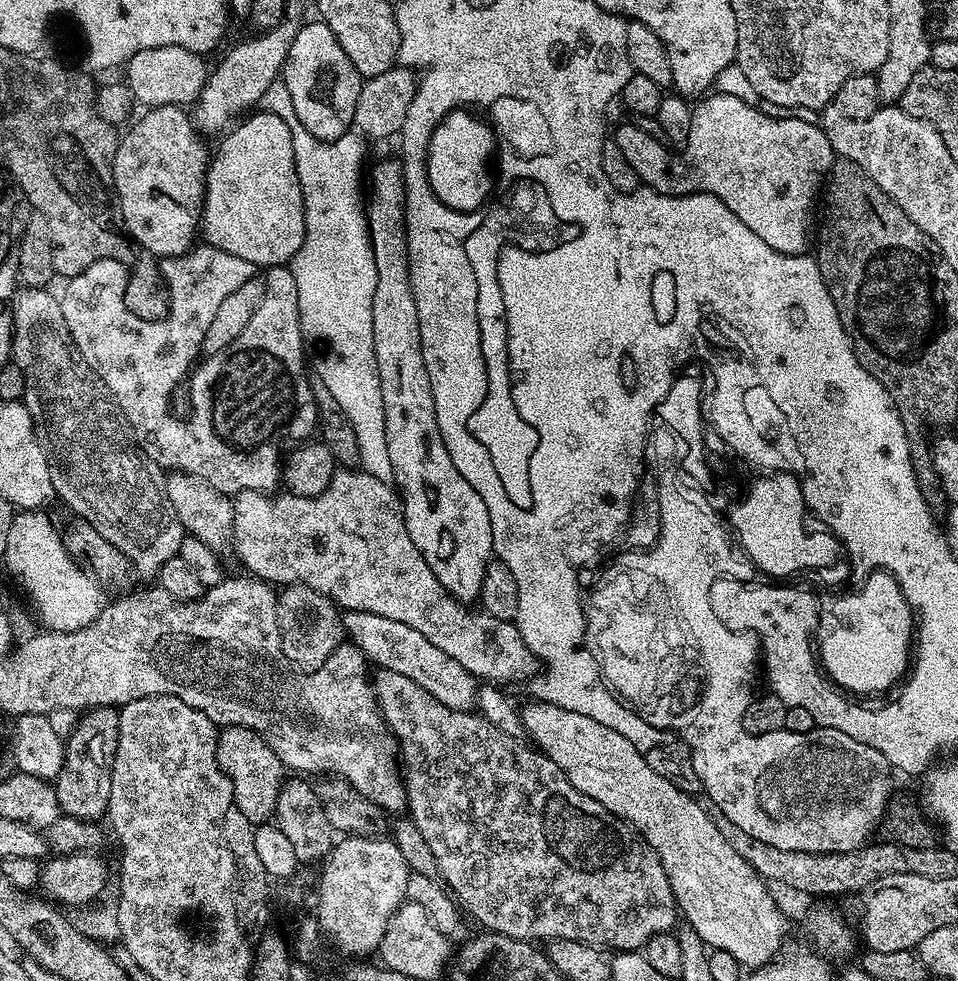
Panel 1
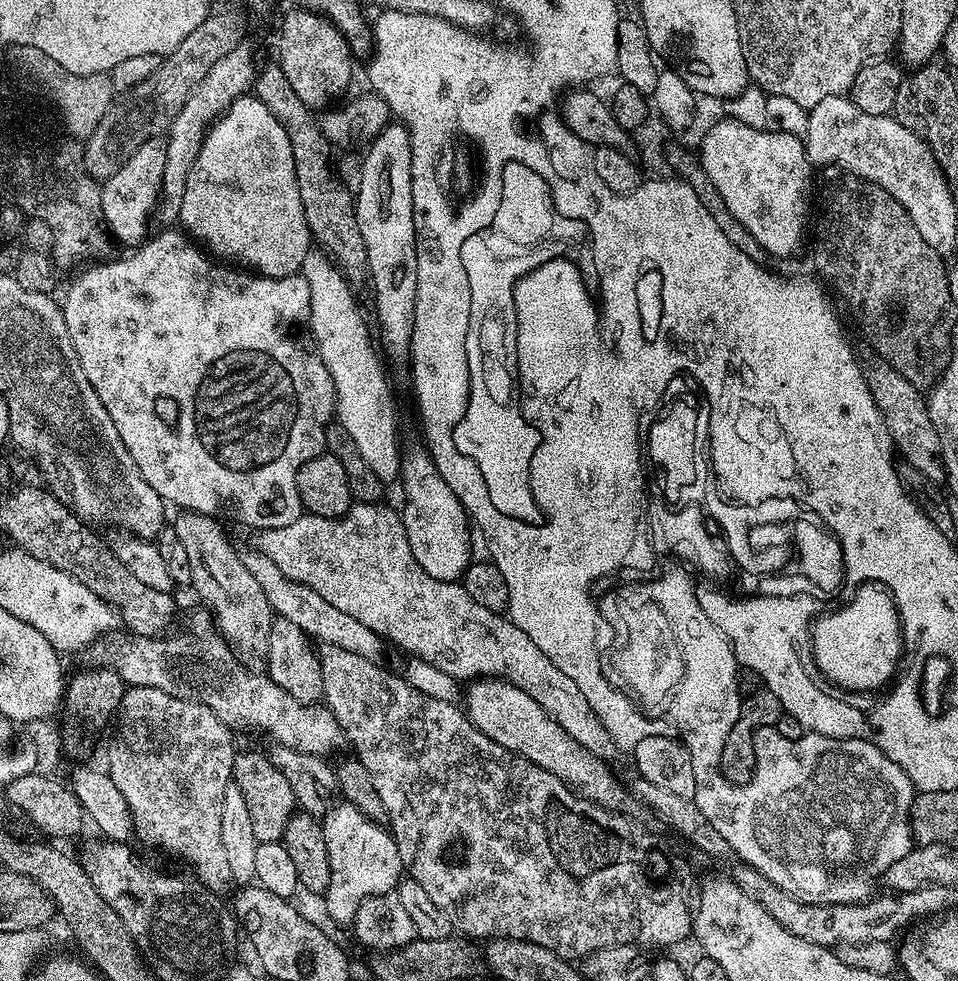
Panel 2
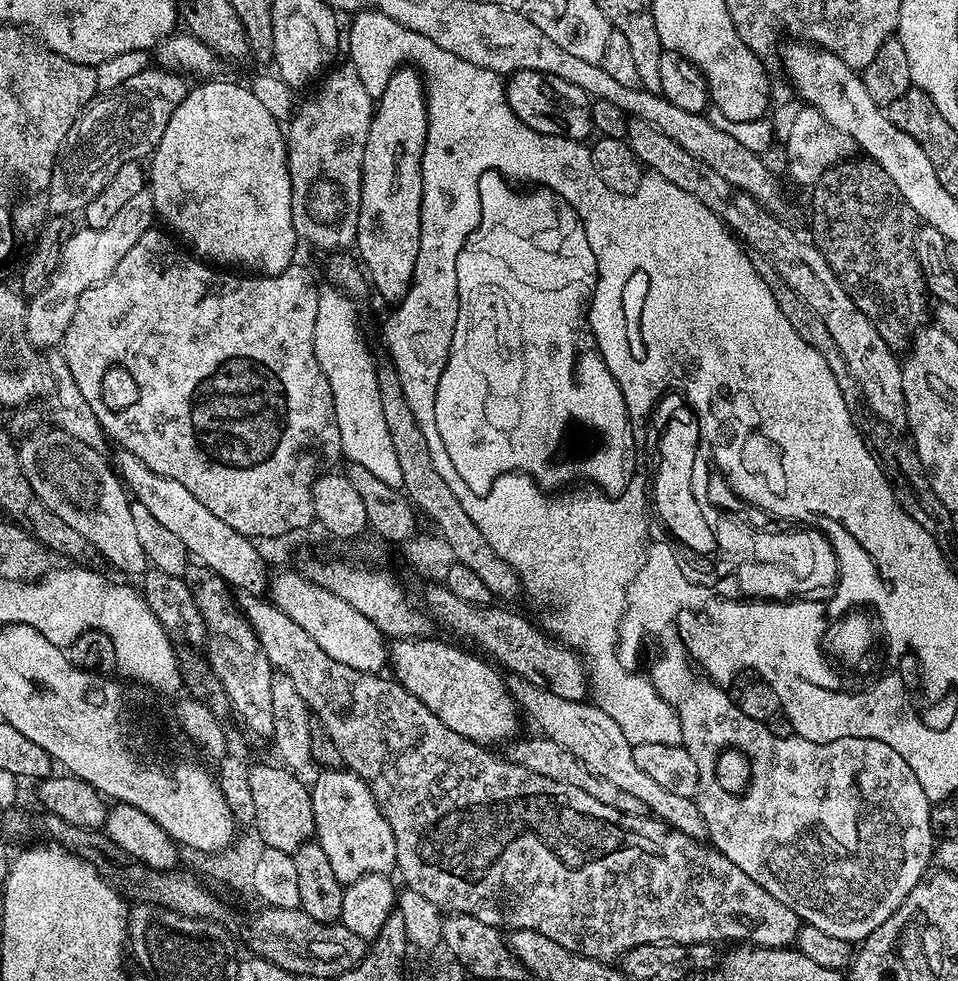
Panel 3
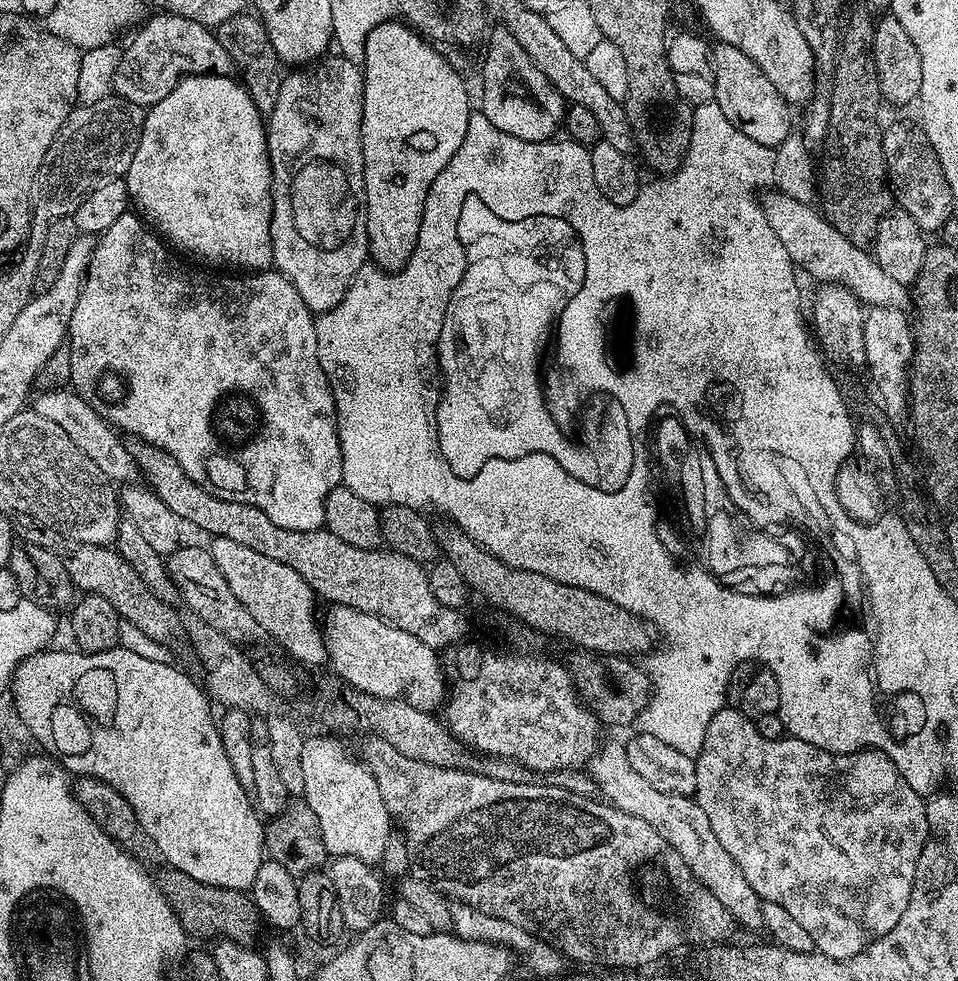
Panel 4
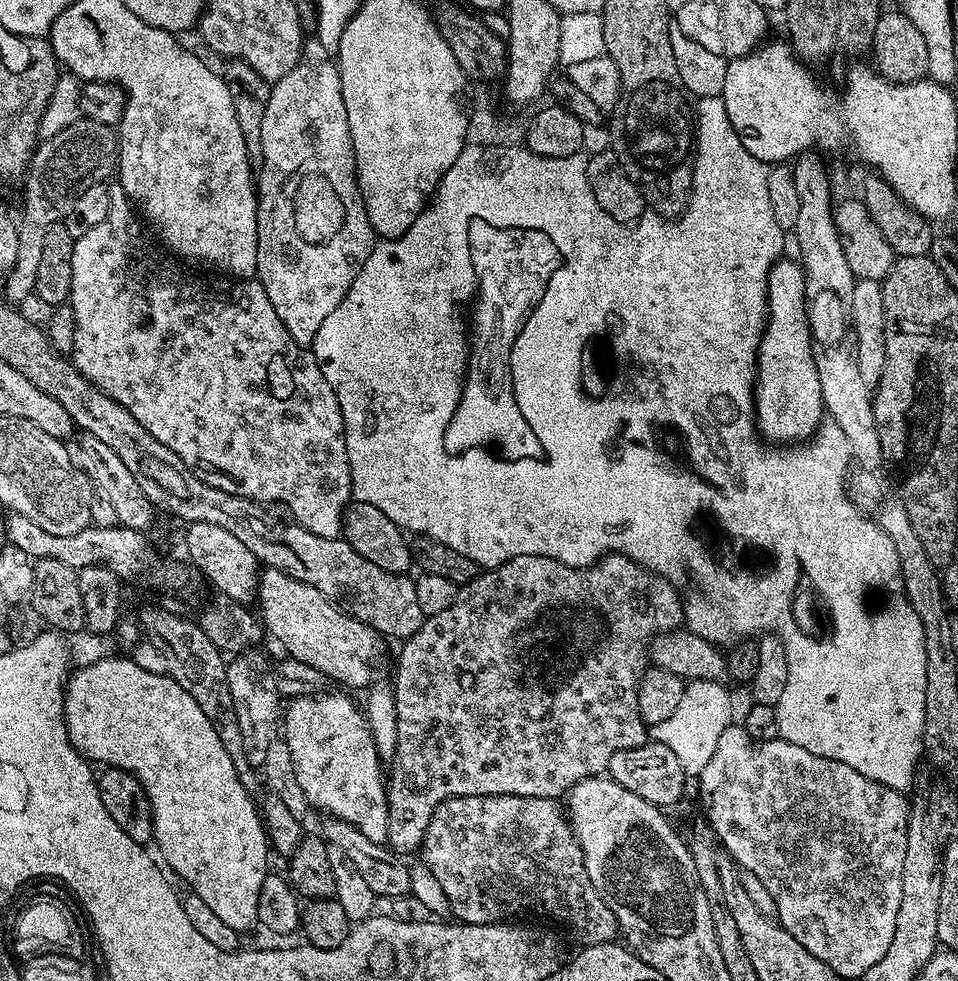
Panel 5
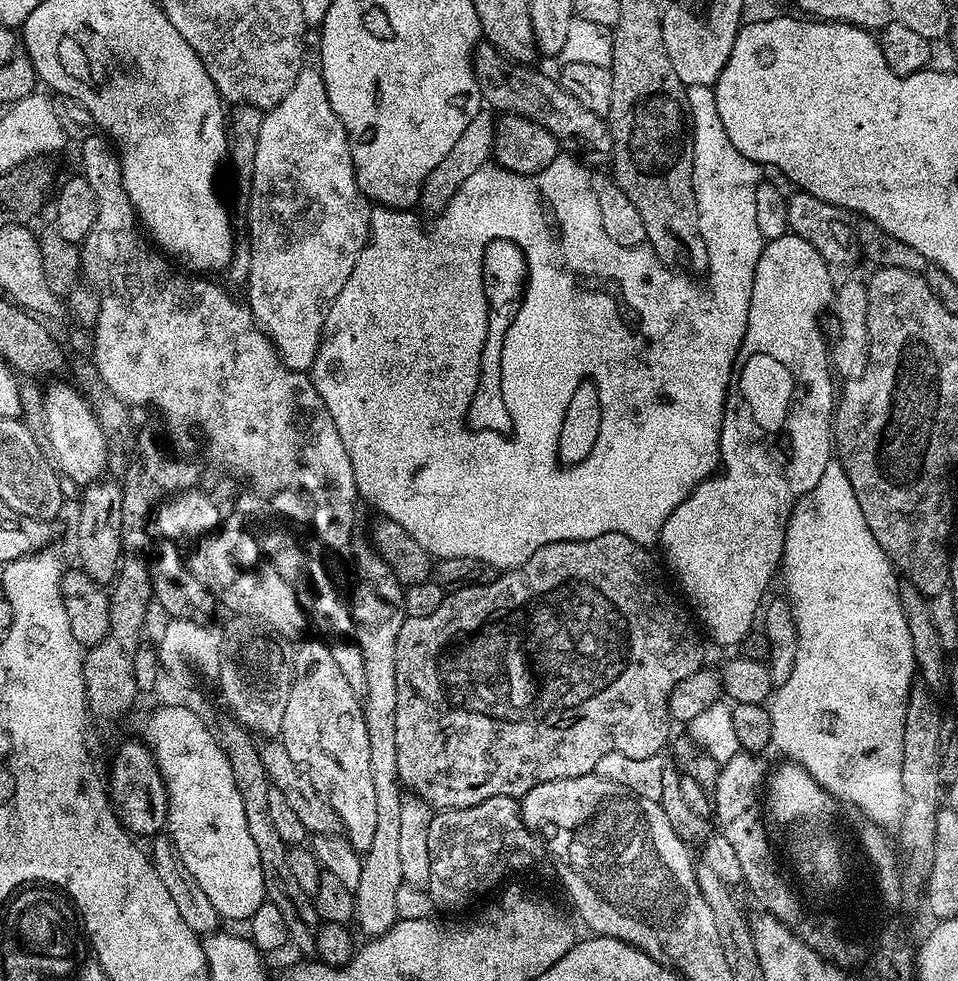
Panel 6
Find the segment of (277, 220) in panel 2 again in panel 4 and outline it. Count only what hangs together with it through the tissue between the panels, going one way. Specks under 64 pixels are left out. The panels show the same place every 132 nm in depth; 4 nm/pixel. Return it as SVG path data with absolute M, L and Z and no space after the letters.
M231 75L187 76L177 82L177 85L170 90L166 98L162 98L157 104L149 107L144 118L138 150L134 150L134 162L130 162L126 183L129 197L134 201L135 207L142 213L143 219L173 249L181 248L181 250L176 250L179 250L181 253L189 252L190 255L197 256L200 260L205 260L208 263L205 265L211 266L216 270L243 270L245 273L251 274L273 267L272 239L270 238L270 222L272 221L272 167L268 161L266 120L254 106L250 94L244 89L244 85L240 83L239 79L233 78Z

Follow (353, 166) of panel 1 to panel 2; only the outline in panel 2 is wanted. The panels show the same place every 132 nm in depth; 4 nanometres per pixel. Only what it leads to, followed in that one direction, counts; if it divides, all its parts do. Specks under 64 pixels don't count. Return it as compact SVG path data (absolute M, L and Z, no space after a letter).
M319 250L309 251L302 275L310 286L309 329L314 346L335 383L338 423L350 438L354 438L354 446L358 446L366 466L378 474L379 480L385 484L395 483L399 479L402 459L402 451L398 448L396 410L373 337L372 340L368 337L368 324L356 305L353 285Z

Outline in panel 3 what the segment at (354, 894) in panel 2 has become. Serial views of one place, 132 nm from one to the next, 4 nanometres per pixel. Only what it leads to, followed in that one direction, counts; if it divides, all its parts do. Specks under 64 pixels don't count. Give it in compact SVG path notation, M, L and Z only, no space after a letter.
M343 767L330 768L319 774L321 776L310 784L315 839L322 850L326 850L326 858L330 858L338 882L347 886L366 874L391 873L396 868L394 830L390 830L390 822L384 817L384 811L378 806L368 783Z

